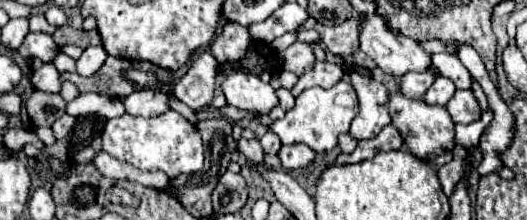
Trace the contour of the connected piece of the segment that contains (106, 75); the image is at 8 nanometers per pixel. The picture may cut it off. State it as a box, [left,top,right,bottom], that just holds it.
[62,57,136,97]

